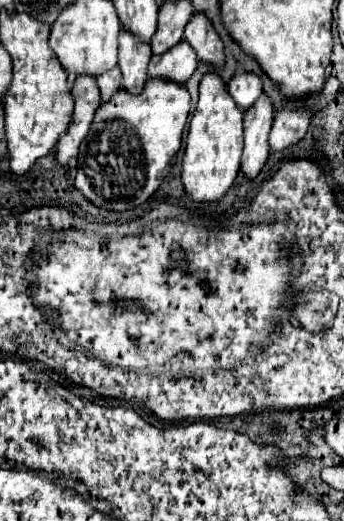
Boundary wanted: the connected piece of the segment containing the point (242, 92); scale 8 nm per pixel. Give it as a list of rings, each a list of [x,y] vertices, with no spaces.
[[[236,72],[232,76],[232,80],[228,82],[228,90],[234,96],[236,104],[246,110],[248,106],[252,106],[258,96],[262,94],[262,80],[258,74],[254,72]]]

